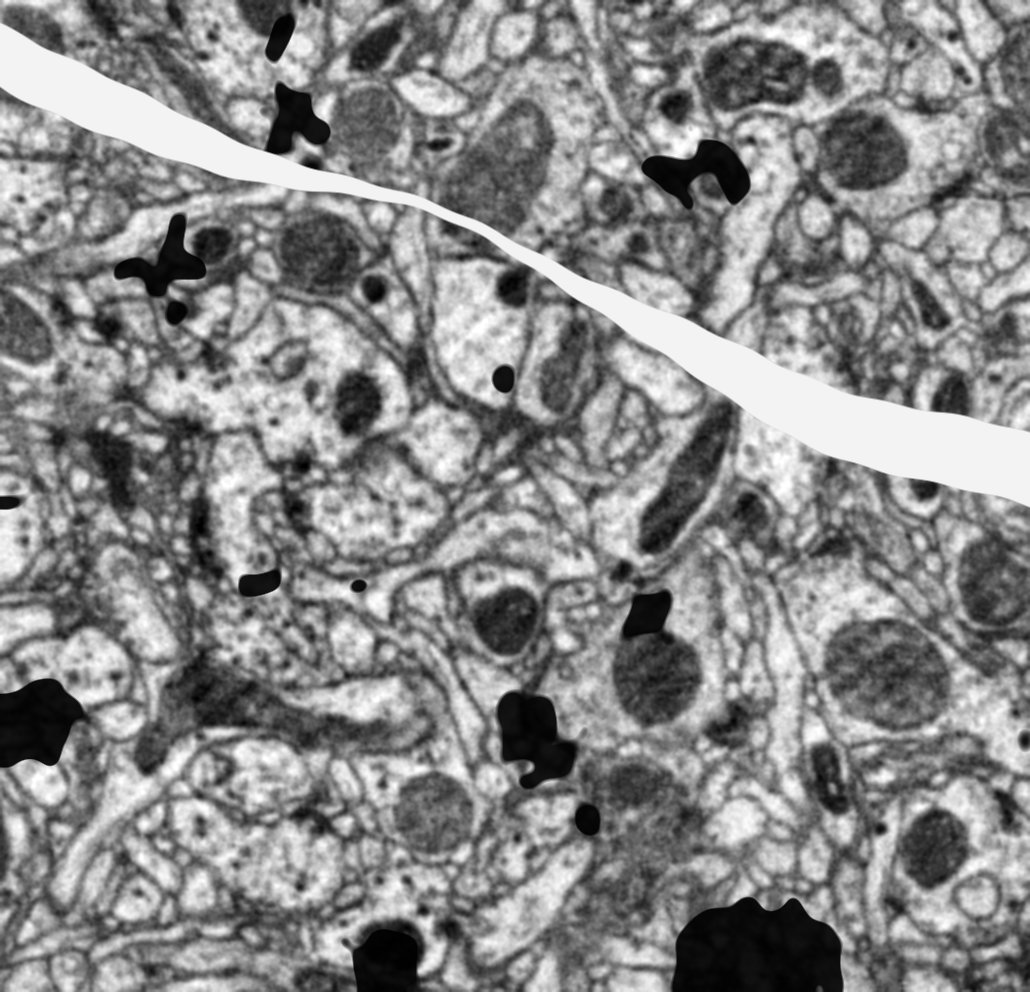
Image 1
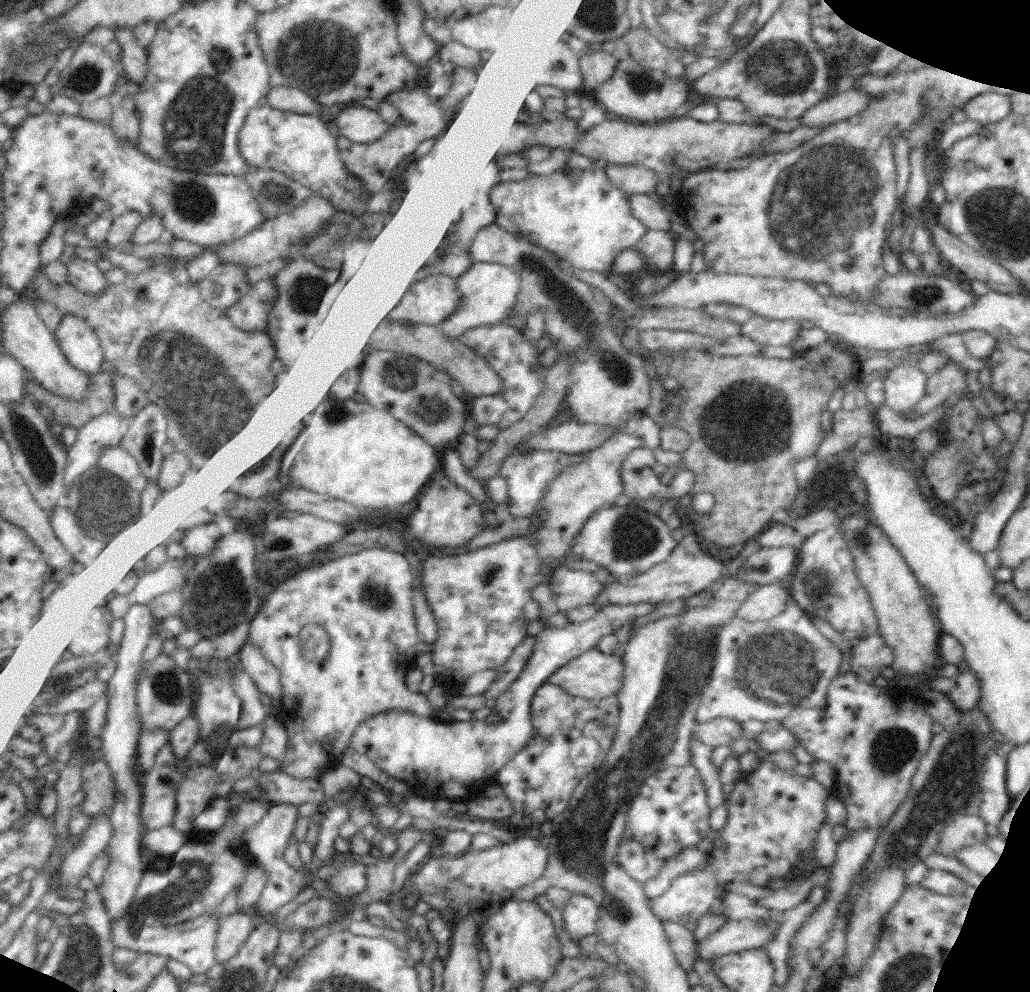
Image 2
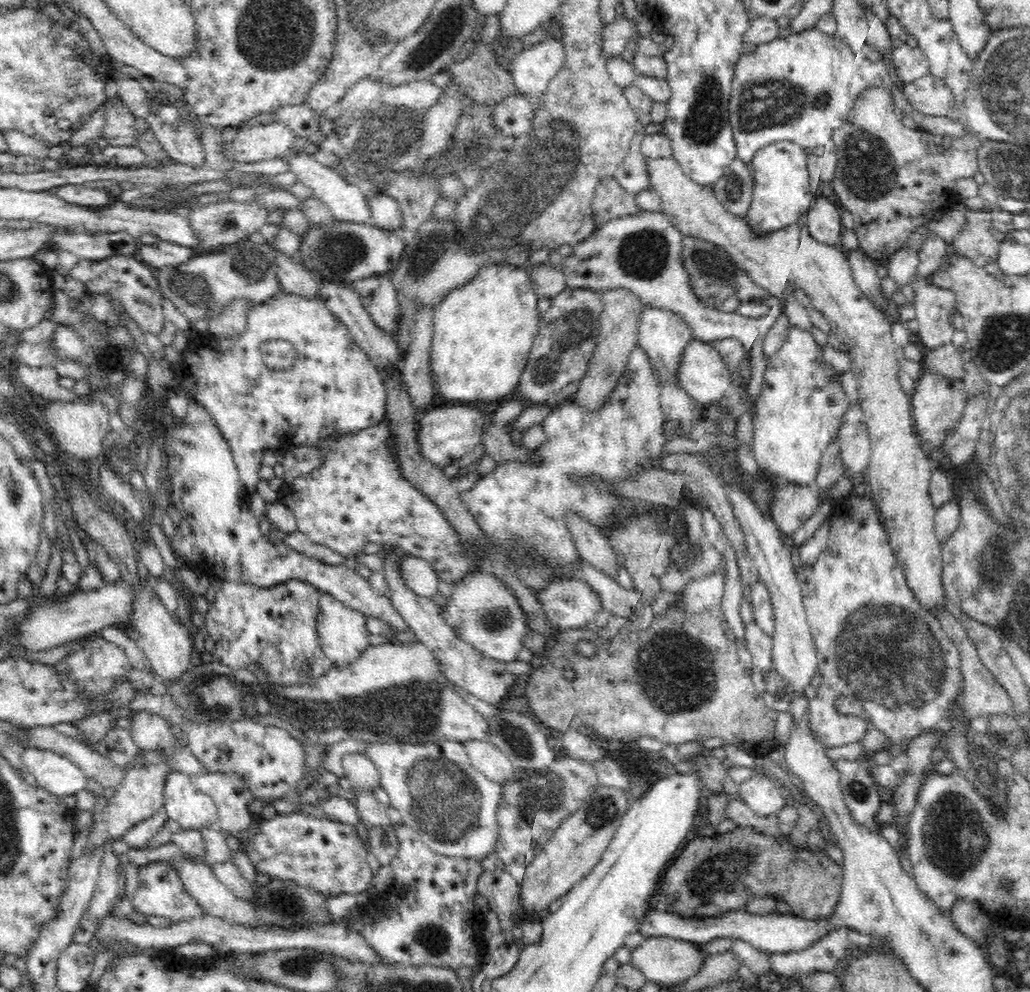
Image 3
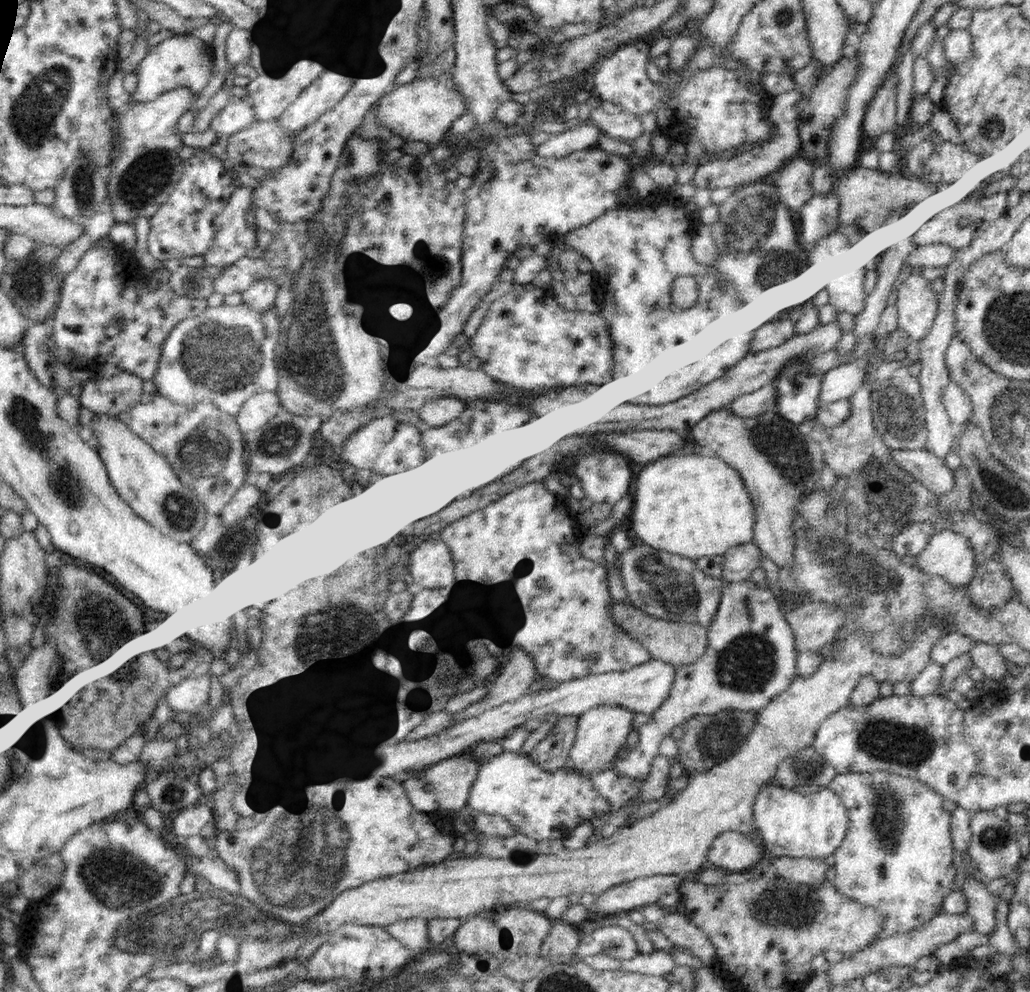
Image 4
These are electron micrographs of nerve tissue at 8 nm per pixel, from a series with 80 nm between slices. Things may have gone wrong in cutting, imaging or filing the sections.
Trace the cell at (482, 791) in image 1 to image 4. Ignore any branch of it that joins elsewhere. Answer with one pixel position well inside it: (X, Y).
(259, 409)

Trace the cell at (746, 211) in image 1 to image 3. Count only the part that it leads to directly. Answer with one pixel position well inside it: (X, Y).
(781, 195)

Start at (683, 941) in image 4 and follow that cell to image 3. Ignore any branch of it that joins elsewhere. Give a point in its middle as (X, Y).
(902, 264)

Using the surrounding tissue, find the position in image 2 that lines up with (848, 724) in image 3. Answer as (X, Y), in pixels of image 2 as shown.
(867, 272)

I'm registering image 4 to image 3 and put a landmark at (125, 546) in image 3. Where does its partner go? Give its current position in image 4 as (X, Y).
(520, 87)

